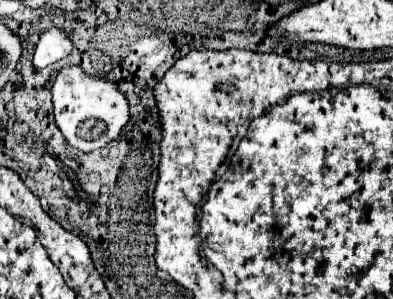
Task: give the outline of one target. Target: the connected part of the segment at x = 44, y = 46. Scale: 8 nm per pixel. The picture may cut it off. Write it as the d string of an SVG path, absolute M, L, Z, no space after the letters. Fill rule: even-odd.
M53 26L51 30L45 30L39 38L39 44L35 48L35 60L33 66L35 68L45 68L49 64L55 64L59 60L63 60L65 56L69 56L73 50L73 42L67 36L65 30Z

